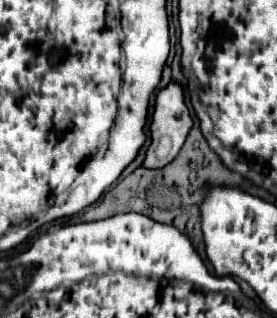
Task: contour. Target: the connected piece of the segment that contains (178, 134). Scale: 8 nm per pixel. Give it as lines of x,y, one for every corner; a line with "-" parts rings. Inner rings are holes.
169,83
155,97
155,109
153,109
151,125
149,125
151,145
147,149
143,167
161,169
167,163
171,163
177,157
177,153
181,151
191,125
193,125
193,121
191,121
189,109
185,107
185,101
183,101
183,89
177,83
-
161,137
171,139
171,149
165,159
157,157
157,145
159,145

